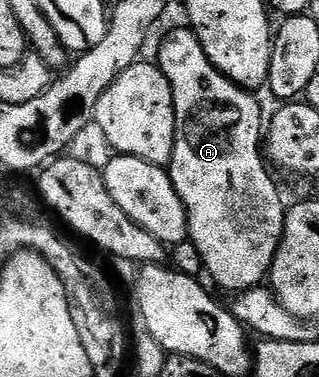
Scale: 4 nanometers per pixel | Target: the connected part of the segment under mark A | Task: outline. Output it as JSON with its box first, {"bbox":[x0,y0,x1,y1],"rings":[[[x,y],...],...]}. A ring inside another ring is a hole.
{"bbox":[156,28,287,291],"rings":[[[191,28],[174,30],[167,35],[163,45],[160,47],[156,64],[168,79],[168,83],[172,87],[172,95],[174,96],[174,150],[168,162],[168,172],[186,208],[189,240],[193,241],[194,246],[200,251],[202,264],[208,277],[210,273],[211,279],[220,288],[241,291],[251,289],[254,286],[261,286],[267,280],[270,265],[273,263],[274,256],[278,250],[278,244],[282,241],[287,206],[285,204],[282,205],[282,197],[278,194],[278,189],[274,186],[273,179],[270,178],[271,170],[268,168],[267,162],[264,160],[263,150],[260,148],[260,134],[264,129],[264,117],[262,121],[262,109],[258,106],[257,99],[254,98],[257,96],[253,92],[243,89],[241,85],[235,85],[220,70],[215,69],[210,64],[208,55],[204,55],[204,51],[200,47],[198,36],[194,34],[194,30]]]}

